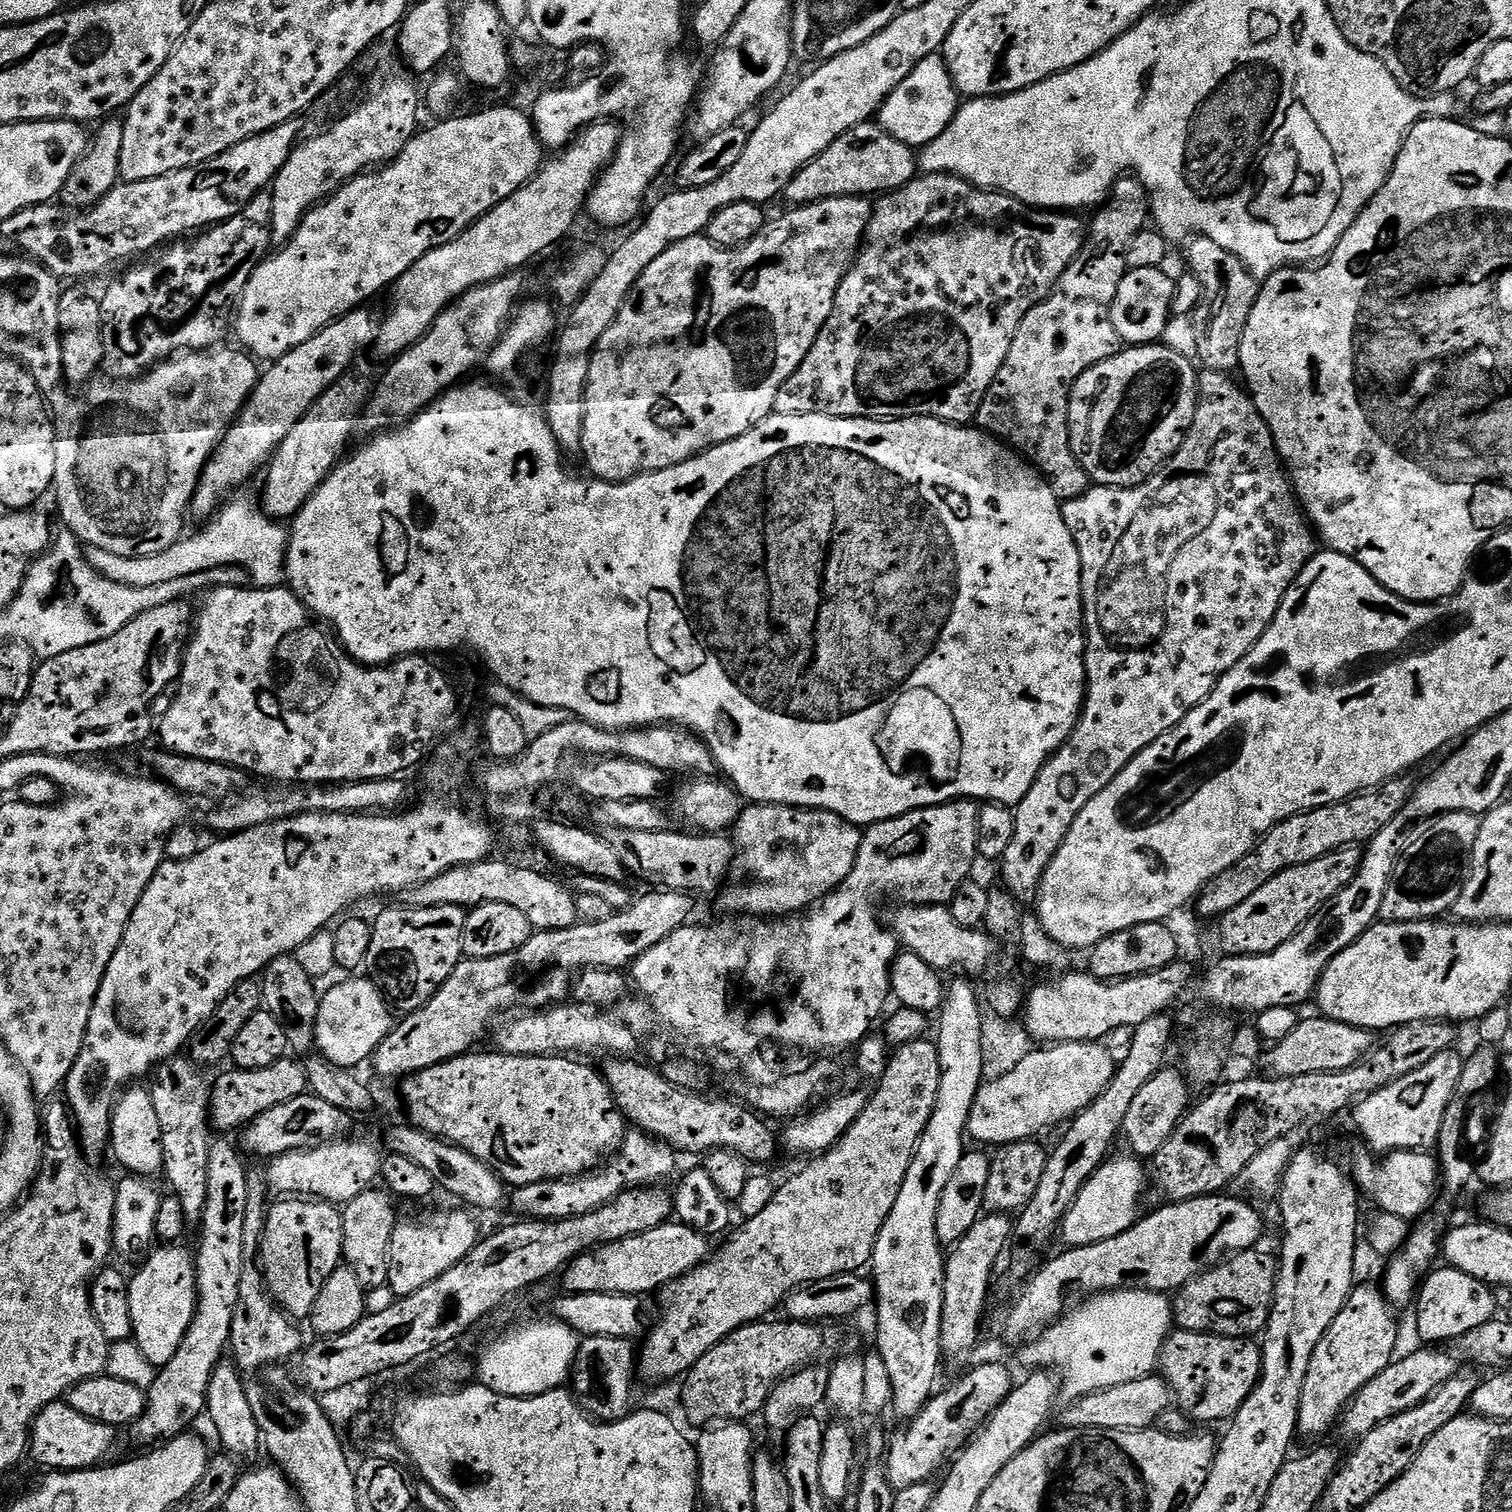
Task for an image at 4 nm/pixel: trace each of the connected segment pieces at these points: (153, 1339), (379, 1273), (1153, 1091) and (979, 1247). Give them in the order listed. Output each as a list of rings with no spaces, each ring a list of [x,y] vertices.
[[[184,1246],[157,1247],[128,1285],[133,1337],[142,1354],[157,1366],[174,1358],[196,1313],[196,1262],[189,1249],[180,1247]]]
[[[373,1186],[367,1188],[358,1198],[343,1205],[342,1211],[342,1250],[343,1263],[354,1274],[366,1290],[388,1287],[390,1278],[390,1238],[394,1238],[394,1226],[398,1223],[396,1216],[397,1201],[387,1191]]]
[[[1171,1066],[1161,1068],[1154,1074],[1154,1078],[1150,1078],[1150,1082],[1146,1082],[1146,1086],[1142,1086],[1142,1090],[1138,1090],[1138,1094],[1134,1094],[1134,1102],[1124,1119],[1122,1136],[1123,1139],[1128,1139],[1129,1146],[1133,1148],[1129,1149],[1137,1157],[1151,1158],[1158,1150],[1162,1150],[1164,1143],[1170,1139],[1174,1129],[1189,1111],[1190,1084],[1185,1073],[1179,1067],[1176,1068]]]
[[[987,1213],[953,1245],[945,1259],[943,1280],[941,1351],[948,1357],[966,1355],[976,1344],[986,1308],[990,1280],[996,1260],[1014,1232],[1013,1221],[1005,1213]]]

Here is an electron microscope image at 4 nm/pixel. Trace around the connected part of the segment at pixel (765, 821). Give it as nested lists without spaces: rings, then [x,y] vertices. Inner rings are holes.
[[[749,803],[741,807],[740,817],[730,829],[730,839],[735,867],[741,868],[752,880],[745,884],[729,883],[719,893],[720,904],[728,911],[725,913],[761,918],[787,918],[803,913],[809,906],[835,892],[836,887],[848,877],[850,870],[854,870],[854,858],[858,854],[861,835],[861,829],[857,825],[846,822],[846,818],[830,810]]]

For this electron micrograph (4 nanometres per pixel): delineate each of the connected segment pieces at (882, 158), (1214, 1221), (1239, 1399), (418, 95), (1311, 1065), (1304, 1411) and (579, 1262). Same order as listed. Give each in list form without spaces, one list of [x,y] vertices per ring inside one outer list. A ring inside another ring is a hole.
[[[869,122],[860,124],[854,130],[842,134],[842,138],[835,140],[822,154],[818,154],[786,186],[782,193],[783,199],[789,200],[789,205],[803,206],[806,204],[817,204],[820,200],[829,200],[839,196],[863,196],[865,198],[875,197],[877,194],[887,194],[895,192],[896,189],[906,186],[910,181],[916,179],[918,175],[918,156],[906,142],[898,142],[886,130],[881,128],[879,123]]]
[[[1213,1194],[1199,1196],[1193,1200],[1165,1203],[1163,1205],[1165,1208],[1160,1208],[1157,1212],[1150,1213],[1149,1216],[1148,1213],[1141,1215],[1140,1219],[1130,1226],[1130,1230],[1126,1230],[1114,1238],[1106,1238],[1102,1242],[1094,1242],[1090,1246],[1081,1248],[1068,1248],[1061,1256],[1054,1257],[1049,1264],[1044,1264],[1041,1268],[1039,1265],[1027,1277],[1020,1297],[1009,1308],[997,1310],[996,1317],[992,1320],[997,1334],[1006,1343],[1020,1346],[1041,1326],[1047,1325],[1053,1318],[1064,1315],[1066,1311],[1064,1303],[1067,1302],[1068,1296],[1076,1295],[1080,1296],[1076,1298],[1084,1298],[1089,1294],[1099,1294],[1118,1288],[1141,1288],[1147,1292],[1168,1294],[1173,1290],[1183,1288],[1200,1273],[1215,1268],[1229,1256],[1255,1249],[1259,1245],[1256,1243],[1259,1242],[1260,1235],[1264,1232],[1264,1220],[1246,1201],[1235,1200],[1234,1197],[1228,1195]]]
[[[1176,1330],[1164,1342],[1158,1368],[1174,1397],[1175,1407],[1182,1411],[1189,1421],[1201,1420],[1204,1424],[1212,1424],[1215,1420],[1228,1422],[1236,1415],[1242,1402],[1246,1402],[1246,1398],[1250,1398],[1250,1394],[1256,1389],[1262,1366],[1261,1351],[1261,1345],[1252,1338],[1214,1336],[1210,1332]]]
[[[403,63],[384,64],[380,73],[372,80],[372,89],[368,97],[357,108],[352,108],[341,120],[336,120],[325,132],[317,136],[301,139],[293,152],[286,159],[286,164],[278,170],[270,185],[270,214],[272,215],[272,238],[277,245],[287,244],[288,239],[296,233],[302,218],[311,208],[328,199],[343,184],[355,176],[367,173],[373,166],[383,166],[402,154],[406,146],[413,140],[418,131],[416,123],[420,120],[422,109],[422,92],[416,89],[413,73]]]
[[[1316,1014],[1313,1020],[1301,1019],[1290,1034],[1271,1045],[1268,1068],[1273,1077],[1301,1076],[1311,1072],[1337,1072],[1359,1064],[1374,1047],[1373,1033],[1358,1026],[1330,1020]]]
[[[1360,1282],[1353,1287],[1346,1298],[1346,1306],[1342,1306],[1330,1330],[1326,1330],[1322,1342],[1318,1342],[1314,1358],[1310,1358],[1310,1370],[1306,1370],[1306,1382],[1302,1382],[1296,1423],[1301,1437],[1322,1436],[1335,1422],[1337,1425],[1344,1409],[1360,1393],[1362,1386],[1366,1386],[1370,1378],[1378,1378],[1378,1374],[1393,1362],[1396,1325],[1397,1317],[1377,1285],[1375,1288]]]
[[[679,1222],[659,1224],[654,1230],[622,1238],[613,1244],[599,1245],[569,1262],[563,1269],[563,1291],[568,1294],[626,1294],[647,1297],[647,1292],[667,1289],[681,1280],[687,1272],[693,1272],[710,1255],[709,1237],[690,1230]]]

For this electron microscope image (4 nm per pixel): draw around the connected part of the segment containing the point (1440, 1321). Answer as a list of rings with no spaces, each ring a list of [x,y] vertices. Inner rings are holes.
[[[1436,1266],[1423,1277],[1414,1301],[1418,1318],[1418,1334],[1428,1346],[1440,1346],[1443,1340],[1459,1341],[1475,1327],[1490,1323],[1497,1315],[1496,1293],[1489,1285],[1462,1274],[1462,1270]]]

